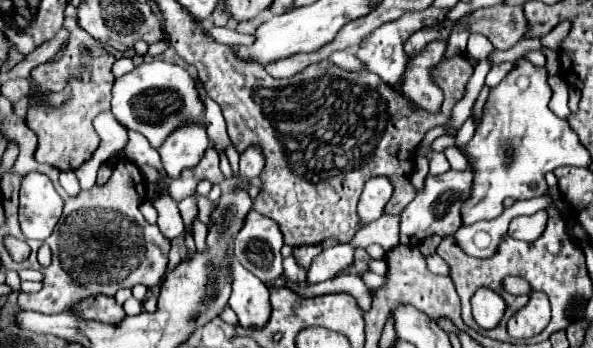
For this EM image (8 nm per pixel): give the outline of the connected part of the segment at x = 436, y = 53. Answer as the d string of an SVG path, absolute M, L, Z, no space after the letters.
M430 42L422 54L416 54L414 58L408 56L406 62L406 82L402 84L402 90L428 112L438 112L444 100L442 90L438 90L436 82L430 78L430 68L444 56L446 44L448 42Z

